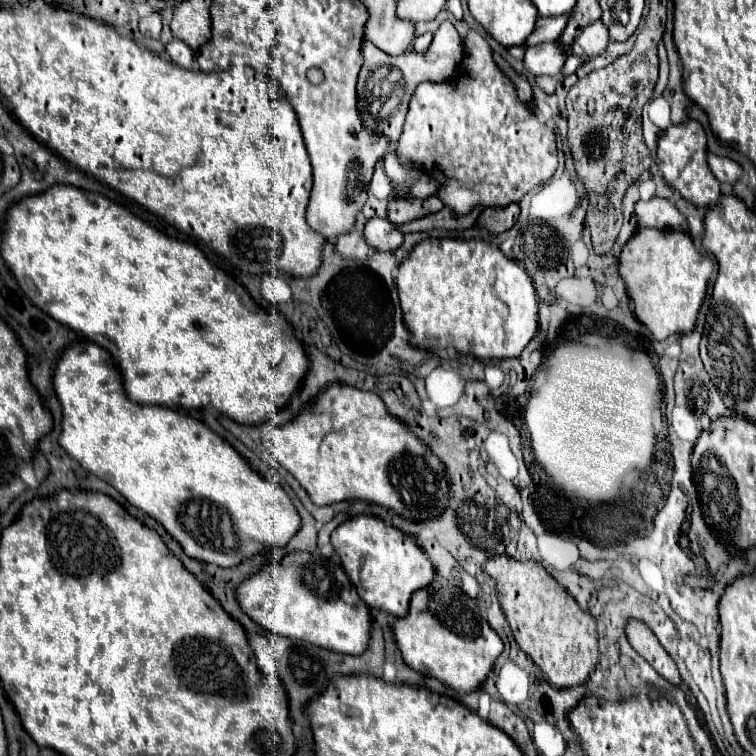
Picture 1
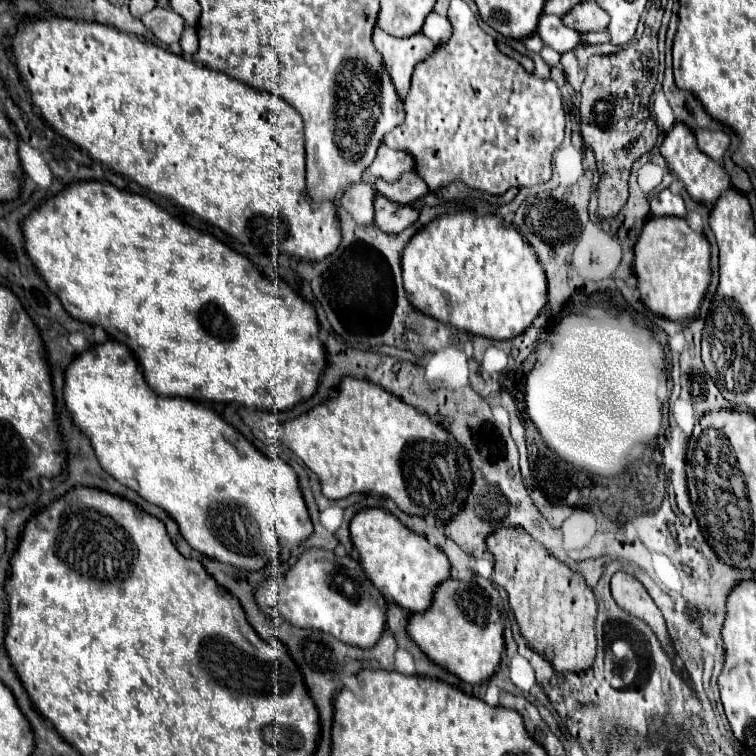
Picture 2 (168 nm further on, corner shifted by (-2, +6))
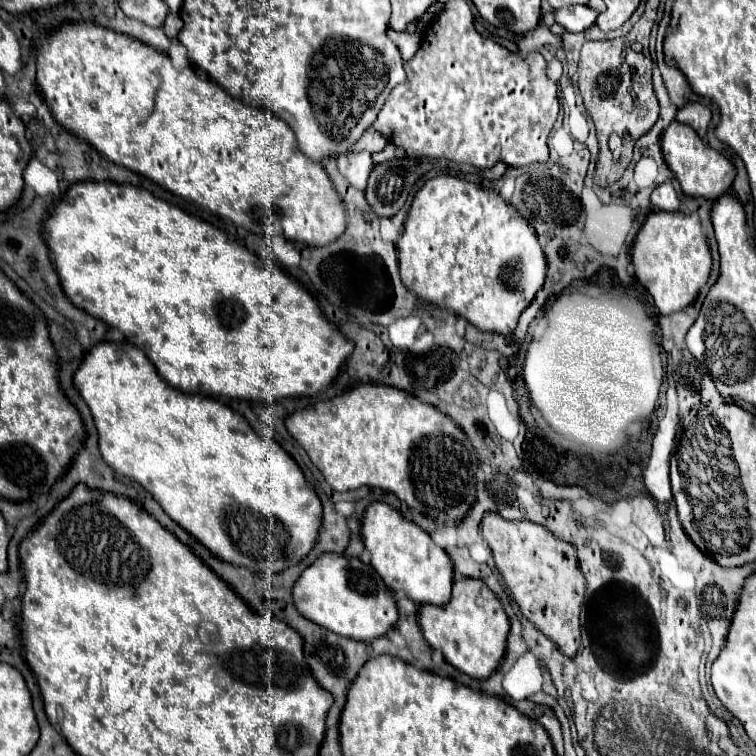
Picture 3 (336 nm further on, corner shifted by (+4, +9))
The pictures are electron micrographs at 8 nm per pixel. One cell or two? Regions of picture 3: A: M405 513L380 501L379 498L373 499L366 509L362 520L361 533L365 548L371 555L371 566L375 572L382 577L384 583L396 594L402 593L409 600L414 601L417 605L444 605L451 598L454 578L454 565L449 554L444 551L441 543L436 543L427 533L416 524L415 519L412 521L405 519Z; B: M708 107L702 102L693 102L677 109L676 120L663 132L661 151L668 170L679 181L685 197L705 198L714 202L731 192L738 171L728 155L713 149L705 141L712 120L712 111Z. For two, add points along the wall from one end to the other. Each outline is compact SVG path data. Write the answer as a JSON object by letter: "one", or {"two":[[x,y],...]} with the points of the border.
{"A":"one","B":{"two":[[676,120],[686,123],[704,140]]}}

